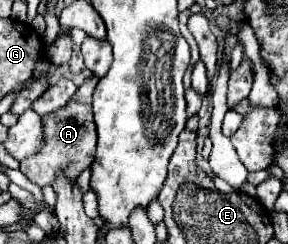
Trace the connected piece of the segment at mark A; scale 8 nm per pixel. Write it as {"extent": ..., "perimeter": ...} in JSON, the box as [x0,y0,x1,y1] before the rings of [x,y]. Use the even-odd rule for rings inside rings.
{"extent":[21,75,99,185],"perimeter":[[[91,75],[85,79],[85,83],[77,89],[73,99],[67,103],[65,109],[55,111],[53,115],[45,115],[45,147],[37,153],[33,159],[21,161],[21,171],[37,185],[51,185],[53,175],[65,167],[69,171],[71,179],[77,179],[79,173],[89,167],[95,159],[95,145],[97,145],[97,131],[95,131],[95,121],[93,121],[93,109],[91,109],[91,95],[95,91],[99,77]]]}

